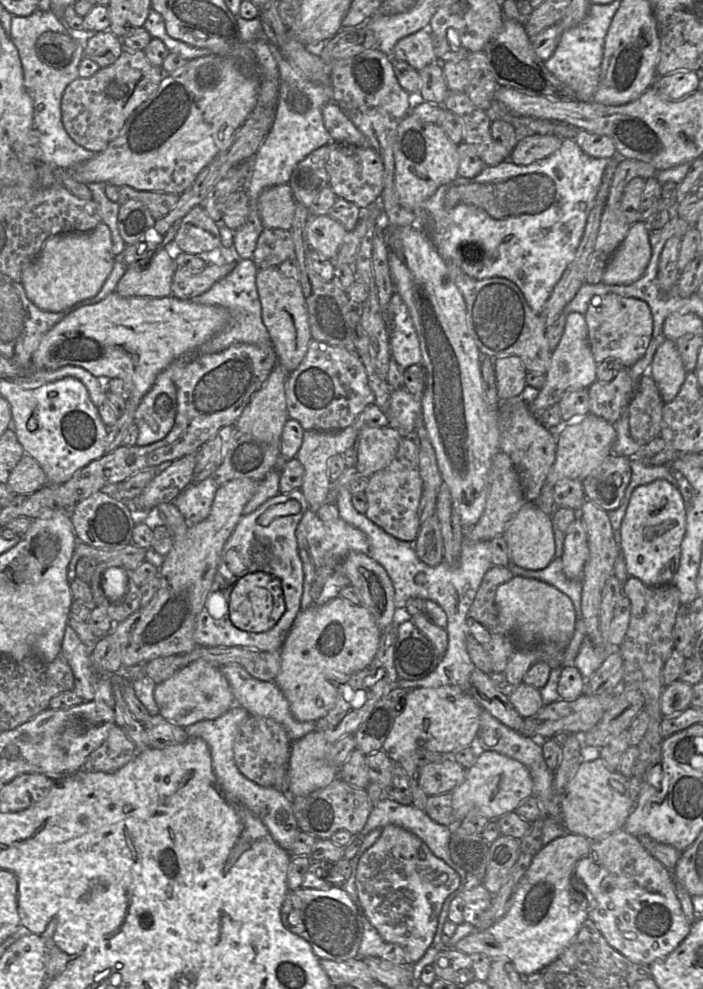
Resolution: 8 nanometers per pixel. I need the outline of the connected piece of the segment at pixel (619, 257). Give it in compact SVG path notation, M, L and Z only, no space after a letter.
M645 222L630 225L626 237L618 246L602 275L607 285L626 285L638 280L651 257L649 230Z

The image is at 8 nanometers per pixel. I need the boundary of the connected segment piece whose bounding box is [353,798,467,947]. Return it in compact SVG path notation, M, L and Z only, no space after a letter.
M388 798L382 799L371 811L368 820L366 822L366 825L364 828L357 834L353 836L359 836L360 838L364 838L366 835L368 835L371 831L377 829L377 828L384 828L385 826L393 824L397 825L399 827L402 827L413 834L415 834L417 837L419 837L431 850L431 852L438 858L442 859L445 863L447 863L449 866L451 866L460 876L460 886L459 888L454 891L452 894L450 894L446 900L443 903L442 910L439 915L438 919L438 926L436 933L433 938L433 942L431 946L434 947L443 947L443 944L441 942L441 936L442 936L442 930L445 922L448 920L448 911L449 906L452 900L461 894L461 892L464 890L464 882L466 880L467 873L456 866L450 859L449 855L449 841L452 833L452 827L444 826L441 824L438 824L434 822L426 812L414 807L413 805L402 805L398 802L392 801Z

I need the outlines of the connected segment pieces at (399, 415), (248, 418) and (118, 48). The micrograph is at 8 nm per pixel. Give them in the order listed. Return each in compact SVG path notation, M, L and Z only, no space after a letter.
M404 388L390 391L387 411L388 426L397 429L401 436L411 436L416 427L416 421L422 416L421 396L411 394Z
M277 363L236 421L237 430L264 442L280 444L284 425L289 419L286 404L288 375L285 368Z
M109 30L85 36L84 54L100 68L114 63L123 50L121 39Z

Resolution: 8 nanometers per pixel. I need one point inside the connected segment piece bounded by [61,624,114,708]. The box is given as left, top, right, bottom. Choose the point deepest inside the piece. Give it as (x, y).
(88, 684)

